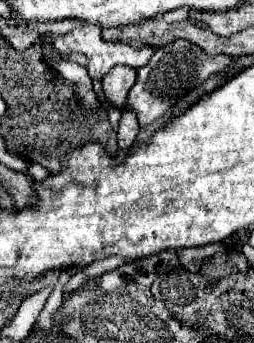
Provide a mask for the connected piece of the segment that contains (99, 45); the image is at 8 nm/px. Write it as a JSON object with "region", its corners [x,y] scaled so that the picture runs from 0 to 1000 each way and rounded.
{"region":[[[350,70],[327,82],[295,82],[295,87],[264,93],[256,105],[224,105],[209,128],[232,152],[335,157],[350,175],[343,210],[350,210],[358,233],[398,233],[413,222],[413,210],[461,187],[500,187],[539,204],[539,198],[571,192],[610,152],[610,140],[594,140],[579,128],[524,140],[476,117],[421,122],[398,111],[398,99],[382,87],[358,87]]]}

